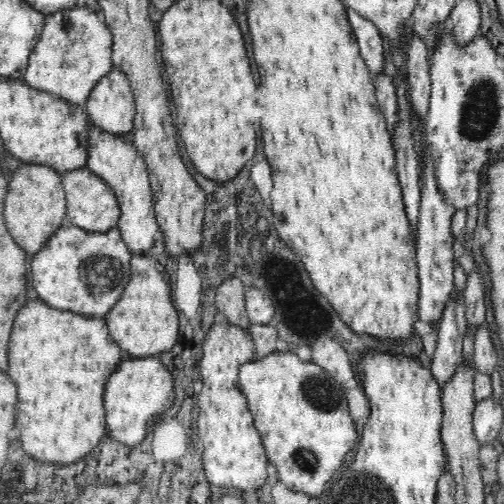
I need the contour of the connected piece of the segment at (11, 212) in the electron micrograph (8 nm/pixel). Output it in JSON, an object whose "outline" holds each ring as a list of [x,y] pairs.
{"outline":[[[46,165],[20,166],[12,176],[12,186],[8,186],[8,198],[4,200],[4,216],[14,242],[29,255],[43,249],[48,238],[66,223],[66,193],[61,182],[61,175]]]}

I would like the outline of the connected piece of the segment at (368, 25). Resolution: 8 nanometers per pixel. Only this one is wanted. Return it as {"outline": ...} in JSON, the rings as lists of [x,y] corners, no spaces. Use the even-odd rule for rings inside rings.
{"outline":[[[347,8],[347,18],[352,26],[354,36],[360,47],[365,64],[370,67],[370,72],[381,71],[384,65],[384,50],[382,48],[382,36],[374,22],[363,18],[356,10]]]}

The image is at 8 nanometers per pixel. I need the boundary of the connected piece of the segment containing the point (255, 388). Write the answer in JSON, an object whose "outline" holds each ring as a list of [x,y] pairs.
{"outline":[[[276,350],[240,366],[239,383],[266,456],[269,462],[276,465],[279,481],[293,492],[320,496],[334,478],[336,470],[340,470],[344,456],[358,444],[358,432],[348,408],[344,387],[316,363],[303,361],[294,353],[279,353]]]}

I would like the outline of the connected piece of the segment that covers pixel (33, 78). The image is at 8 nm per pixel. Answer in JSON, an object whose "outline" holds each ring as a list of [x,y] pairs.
{"outline":[[[81,3],[71,9],[45,16],[40,38],[28,58],[28,66],[22,80],[32,88],[63,98],[73,105],[84,106],[100,78],[104,78],[112,70],[113,50],[112,33],[103,17]]]}

